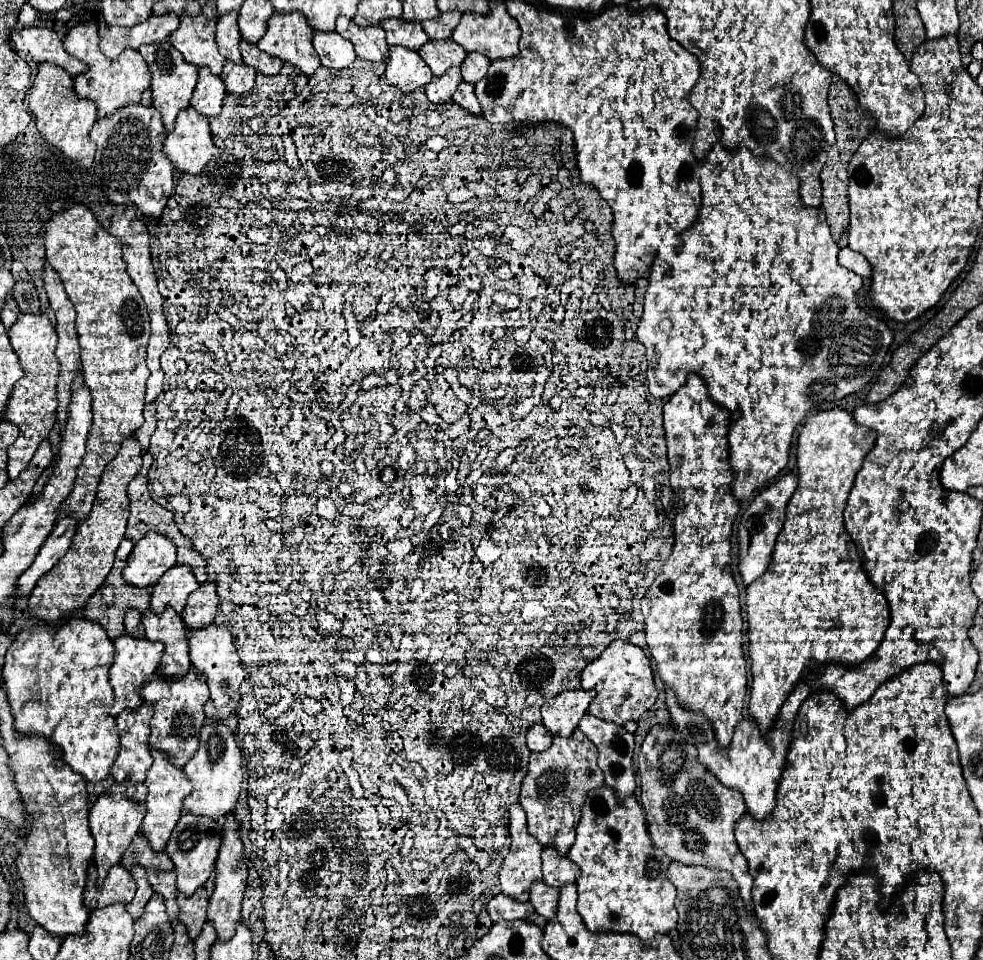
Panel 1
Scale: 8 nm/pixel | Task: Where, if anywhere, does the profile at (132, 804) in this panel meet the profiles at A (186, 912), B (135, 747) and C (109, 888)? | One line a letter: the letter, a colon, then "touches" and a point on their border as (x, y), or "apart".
A: apart
B: touches (130, 780)
C: touches (107, 873)

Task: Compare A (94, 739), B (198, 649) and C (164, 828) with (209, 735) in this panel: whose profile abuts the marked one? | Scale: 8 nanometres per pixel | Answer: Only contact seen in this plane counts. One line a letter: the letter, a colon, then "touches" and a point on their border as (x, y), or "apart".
A: apart
B: touches (213, 720)
C: touches (189, 792)

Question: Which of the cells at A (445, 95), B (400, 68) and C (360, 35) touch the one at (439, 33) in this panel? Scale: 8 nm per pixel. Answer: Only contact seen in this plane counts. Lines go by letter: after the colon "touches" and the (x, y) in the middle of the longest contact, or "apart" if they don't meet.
A: apart
B: apart
C: apart

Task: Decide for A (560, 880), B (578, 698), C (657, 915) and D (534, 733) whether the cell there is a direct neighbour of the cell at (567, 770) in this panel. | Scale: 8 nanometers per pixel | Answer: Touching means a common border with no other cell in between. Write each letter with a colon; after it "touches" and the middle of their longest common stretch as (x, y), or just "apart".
A: touches (555, 850)
B: touches (566, 736)
C: touches (580, 817)
D: touches (544, 749)

